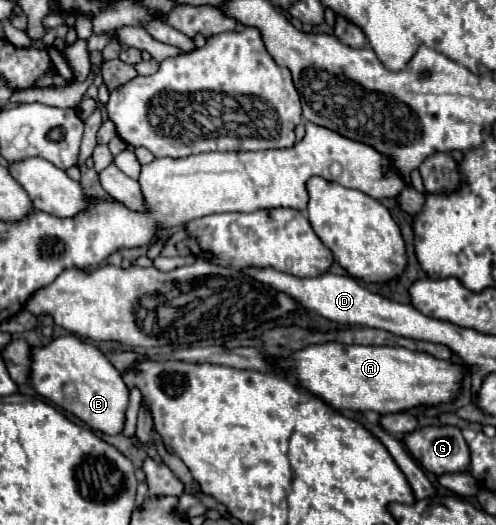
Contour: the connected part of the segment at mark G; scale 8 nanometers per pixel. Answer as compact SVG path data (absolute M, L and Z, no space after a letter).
M426 426L404 436L404 442L428 472L456 474L466 472L470 466L468 444L456 426Z

